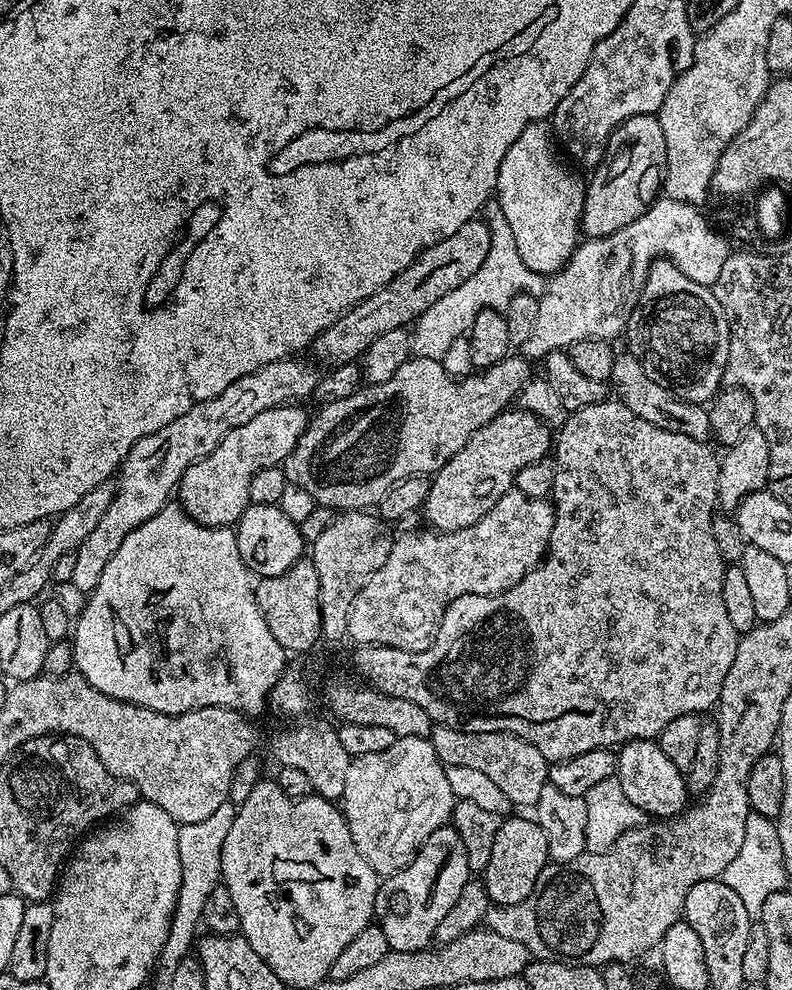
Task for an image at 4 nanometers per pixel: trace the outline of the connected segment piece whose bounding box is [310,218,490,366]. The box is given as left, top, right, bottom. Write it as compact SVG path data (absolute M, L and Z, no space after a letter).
M480 218L467 220L458 231L450 234L450 238L442 238L442 242L421 252L410 266L406 266L406 270L402 270L402 274L382 286L382 290L370 294L370 298L358 302L349 312L342 314L342 318L326 326L324 332L319 332L310 345L311 359L320 366L359 361L364 351L377 338L382 338L382 334L415 325L418 317L426 314L438 298L446 298L446 294L450 294L450 290L458 290L466 278L474 278L474 274L478 274L478 266L486 262L489 252L490 230L487 224Z

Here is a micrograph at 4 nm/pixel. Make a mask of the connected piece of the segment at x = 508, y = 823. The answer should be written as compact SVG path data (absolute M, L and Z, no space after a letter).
M512 814L507 818L501 819L498 835L494 837L494 851L490 854L490 862L486 866L484 873L482 873L486 894L489 895L493 905L501 908L514 906L518 902L525 900L535 890L538 874L542 874L542 870L550 862L548 847L546 846L546 834L542 834L542 826L538 826L535 819L528 817L527 820L524 816L527 815Z

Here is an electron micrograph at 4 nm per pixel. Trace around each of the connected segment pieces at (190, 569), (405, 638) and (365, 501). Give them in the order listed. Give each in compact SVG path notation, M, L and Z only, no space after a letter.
M175 503L165 504L164 509L154 518L142 522L122 541L122 546L114 550L114 558L106 562L106 570L102 570L102 578L98 586L85 599L83 607L79 609L74 620L74 631L70 641L73 648L73 662L75 671L94 686L102 694L115 700L125 700L128 704L137 704L167 716L176 716L180 712L189 712L195 708L205 708L211 704L220 704L224 708L232 708L235 712L242 712L249 718L255 718L264 707L269 707L272 691L286 667L286 653L282 646L278 646L274 634L270 634L270 626L266 626L266 618L262 618L262 610L258 610L256 589L253 577L248 567L242 562L242 554L238 554L238 538L232 528L207 528L194 522Z
M513 490L505 494L502 498L498 498L496 505L494 505L481 520L474 522L472 526L466 526L457 532L437 532L435 530L427 530L428 532L408 532L405 536L397 535L392 542L390 558L386 558L386 562L382 562L380 569L372 575L370 582L366 582L366 586L362 586L358 598L354 598L354 602L350 606L350 626L348 627L348 636L351 637L351 639L356 639L357 641L355 643L360 646L397 648L403 652L426 650L426 646L430 646L430 642L436 636L438 626L446 614L446 606L450 606L450 602L454 602L454 598L465 596L466 594L493 596L499 592L510 590L510 586L514 586L518 583L531 568L536 567L536 565L543 560L544 555L548 552L548 543L550 542L550 534L554 530L555 518L556 510L547 499L535 500L526 494Z
M509 354L506 359L494 366L477 371L471 376L457 379L455 376L446 374L441 361L434 358L426 358L425 356L413 355L406 362L402 362L402 366L398 366L398 371L394 373L394 378L390 378L390 382L378 382L377 384L361 386L354 394L350 394L350 398L338 398L338 402L330 402L323 405L317 411L320 413L317 416L313 415L309 419L307 430L302 434L302 438L298 438L294 450L290 450L290 454L285 458L282 465L284 477L287 478L288 483L294 486L302 486L302 490L307 490L310 498L314 498L317 505L333 510L371 509L373 506L379 505L380 499L386 494L386 490L390 490L398 481L405 480L411 476L428 476L429 474L439 472L446 462L450 462L450 458L454 458L454 454L458 454L458 450L462 450L462 446L466 446L466 442L470 442L470 438L475 432L482 430L482 426L486 426L486 422L490 422L504 412L509 411L513 407L514 401L519 397L524 385L533 379L534 372L532 372L531 366L527 363L531 364L523 355Z

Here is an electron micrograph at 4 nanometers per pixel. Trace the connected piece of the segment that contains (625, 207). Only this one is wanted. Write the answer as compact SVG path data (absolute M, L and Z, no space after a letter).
M635 116L619 124L608 138L604 159L587 181L580 232L589 240L597 240L630 226L661 195L665 170L666 138L662 138L657 117Z

